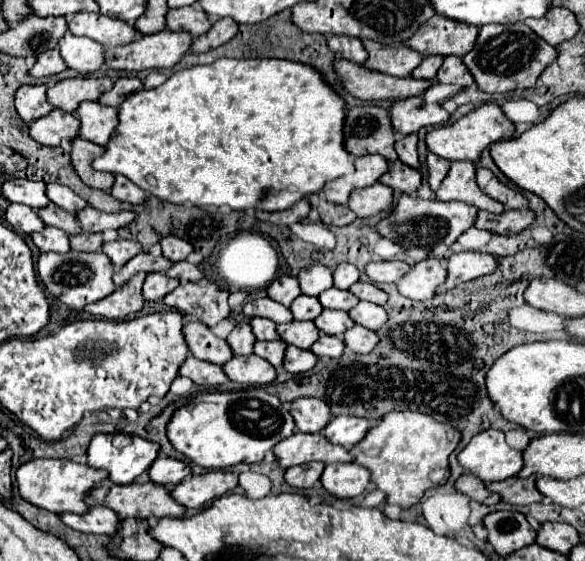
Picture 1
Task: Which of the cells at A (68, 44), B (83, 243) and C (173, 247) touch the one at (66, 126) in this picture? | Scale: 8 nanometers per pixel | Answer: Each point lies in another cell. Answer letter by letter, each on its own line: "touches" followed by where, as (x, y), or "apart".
A: apart
B: apart
C: apart

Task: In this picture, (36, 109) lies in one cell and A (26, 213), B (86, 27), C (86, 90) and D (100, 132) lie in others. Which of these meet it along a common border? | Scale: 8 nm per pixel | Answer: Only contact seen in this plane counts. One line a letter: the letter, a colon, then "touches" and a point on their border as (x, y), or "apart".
A: apart
B: apart
C: touches (47, 100)
D: apart

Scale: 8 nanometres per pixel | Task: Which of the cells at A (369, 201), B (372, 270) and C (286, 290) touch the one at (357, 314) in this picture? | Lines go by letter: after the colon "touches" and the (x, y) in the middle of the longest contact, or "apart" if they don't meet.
A: apart
B: apart
C: apart

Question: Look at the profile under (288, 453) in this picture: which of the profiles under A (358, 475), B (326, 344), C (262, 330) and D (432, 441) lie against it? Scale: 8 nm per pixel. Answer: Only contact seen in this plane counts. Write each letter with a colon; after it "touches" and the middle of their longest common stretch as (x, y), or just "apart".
A: touches (339, 462)
B: apart
C: apart
D: touches (351, 454)

